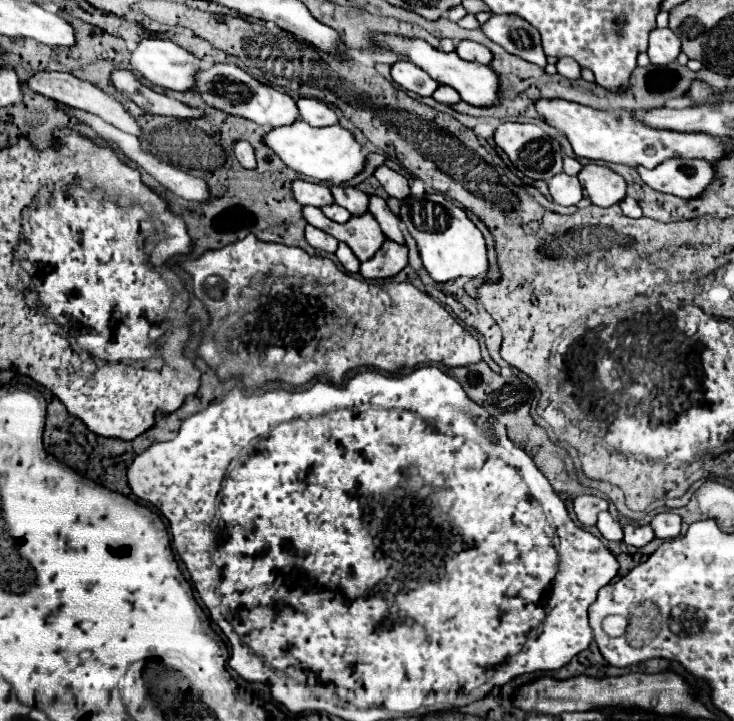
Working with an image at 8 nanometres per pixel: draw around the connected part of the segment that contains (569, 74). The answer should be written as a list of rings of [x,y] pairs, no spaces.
[[[560,58],[560,60],[556,62],[556,68],[558,68],[558,74],[562,74],[562,76],[566,76],[566,78],[570,78],[570,80],[580,78],[580,66],[578,66],[578,62],[572,60],[572,58]]]

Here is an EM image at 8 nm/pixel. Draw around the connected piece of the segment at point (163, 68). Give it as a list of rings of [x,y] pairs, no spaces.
[[[144,38],[136,50],[130,52],[130,66],[150,84],[170,90],[192,90],[196,58],[170,40]]]

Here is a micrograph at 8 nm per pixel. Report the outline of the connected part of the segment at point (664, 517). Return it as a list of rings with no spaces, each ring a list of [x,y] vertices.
[[[662,512],[662,514],[656,514],[652,518],[650,526],[654,528],[656,538],[672,540],[672,538],[676,538],[680,534],[680,516],[672,514],[672,512]]]

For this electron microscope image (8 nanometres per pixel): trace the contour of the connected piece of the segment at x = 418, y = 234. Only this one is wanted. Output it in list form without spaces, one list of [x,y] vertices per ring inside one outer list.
[[[432,192],[432,194],[424,194],[422,198],[408,196],[406,200],[400,202],[400,220],[406,224],[410,236],[416,240],[418,250],[420,250],[420,258],[422,258],[422,264],[424,264],[424,268],[430,274],[432,280],[446,282],[446,280],[454,280],[458,276],[476,278],[476,276],[480,276],[480,274],[484,274],[488,270],[486,244],[484,244],[482,232],[474,226],[474,222],[466,216],[466,212],[462,208],[458,208],[452,200],[448,200],[444,194]]]

